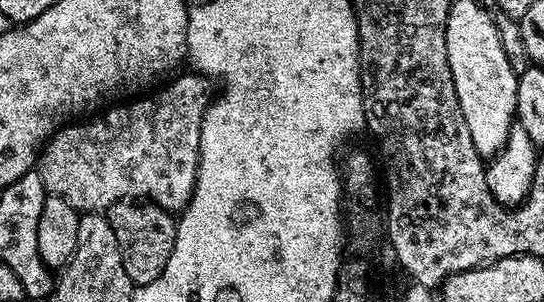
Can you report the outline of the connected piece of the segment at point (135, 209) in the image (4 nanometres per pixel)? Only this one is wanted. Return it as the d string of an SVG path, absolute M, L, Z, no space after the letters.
M125 200L117 201L108 211L108 216L112 223L112 232L116 234L124 271L128 271L131 286L152 283L152 279L156 279L160 271L164 271L174 250L178 234L175 214L153 203L131 203Z

